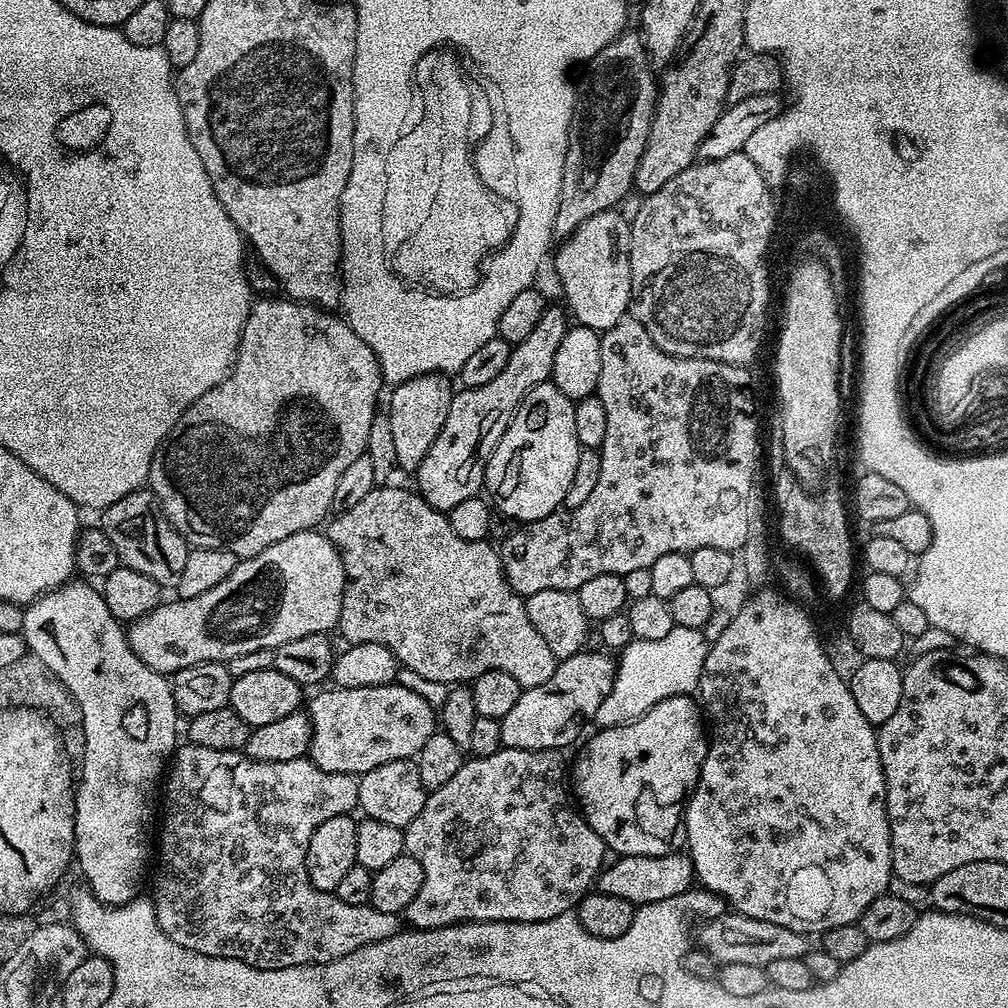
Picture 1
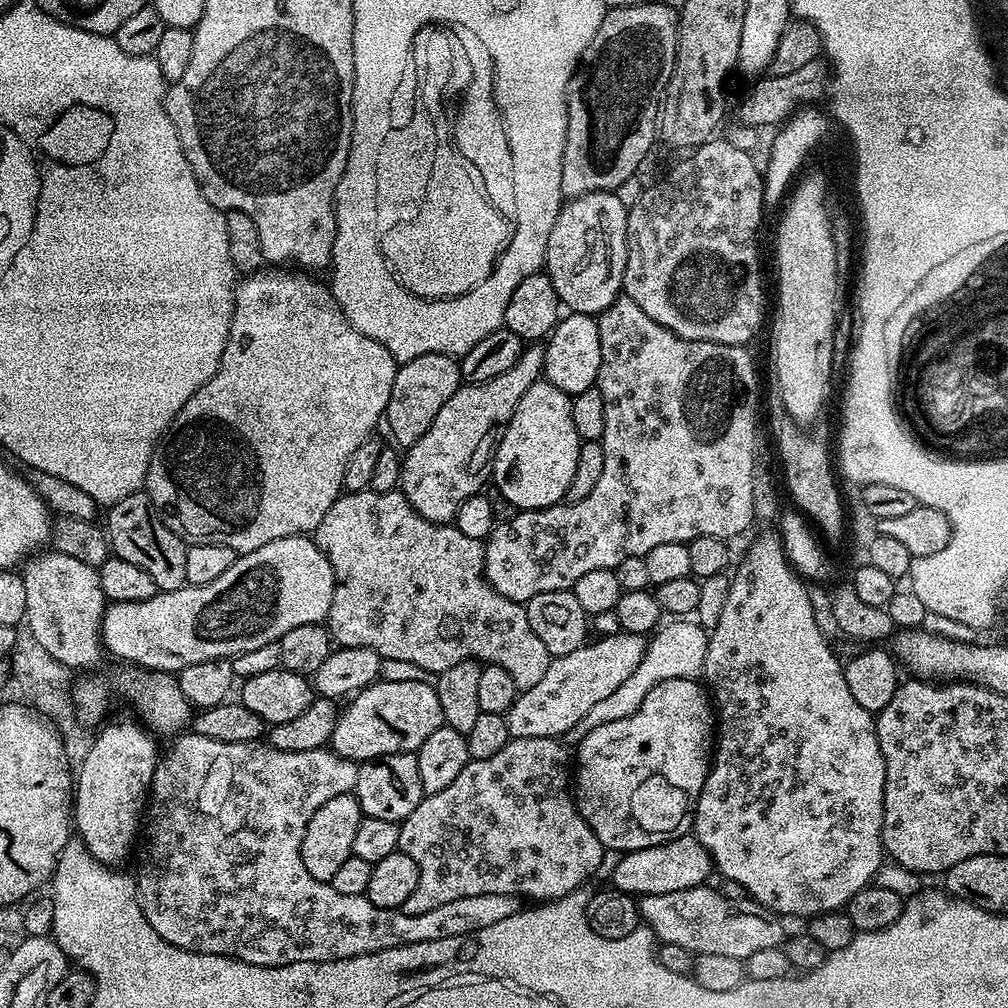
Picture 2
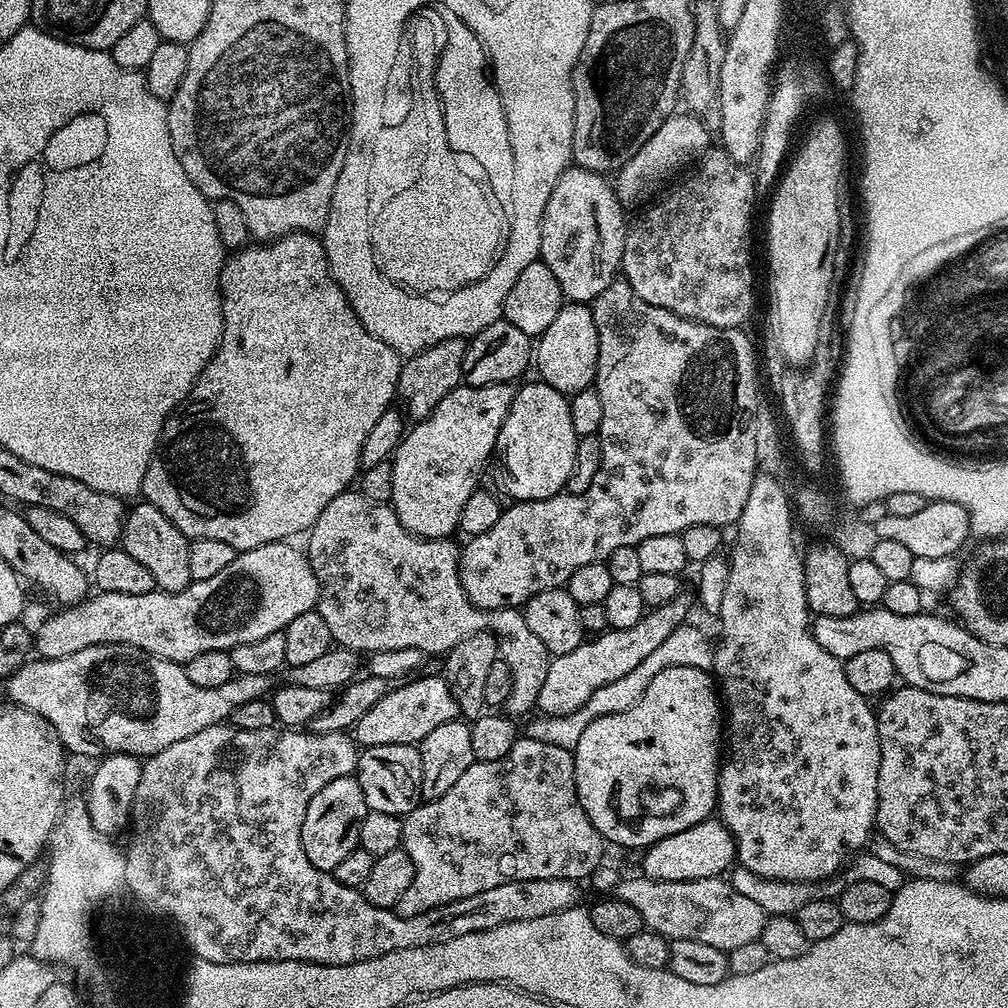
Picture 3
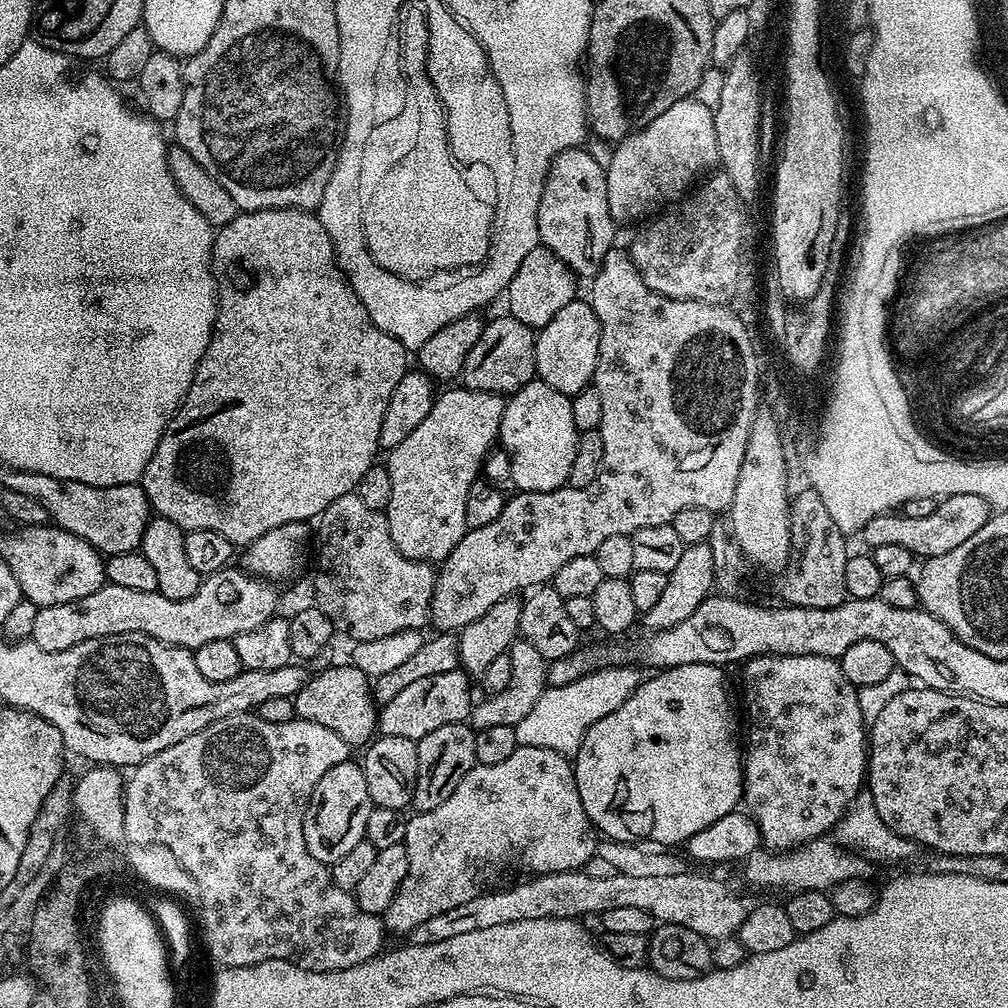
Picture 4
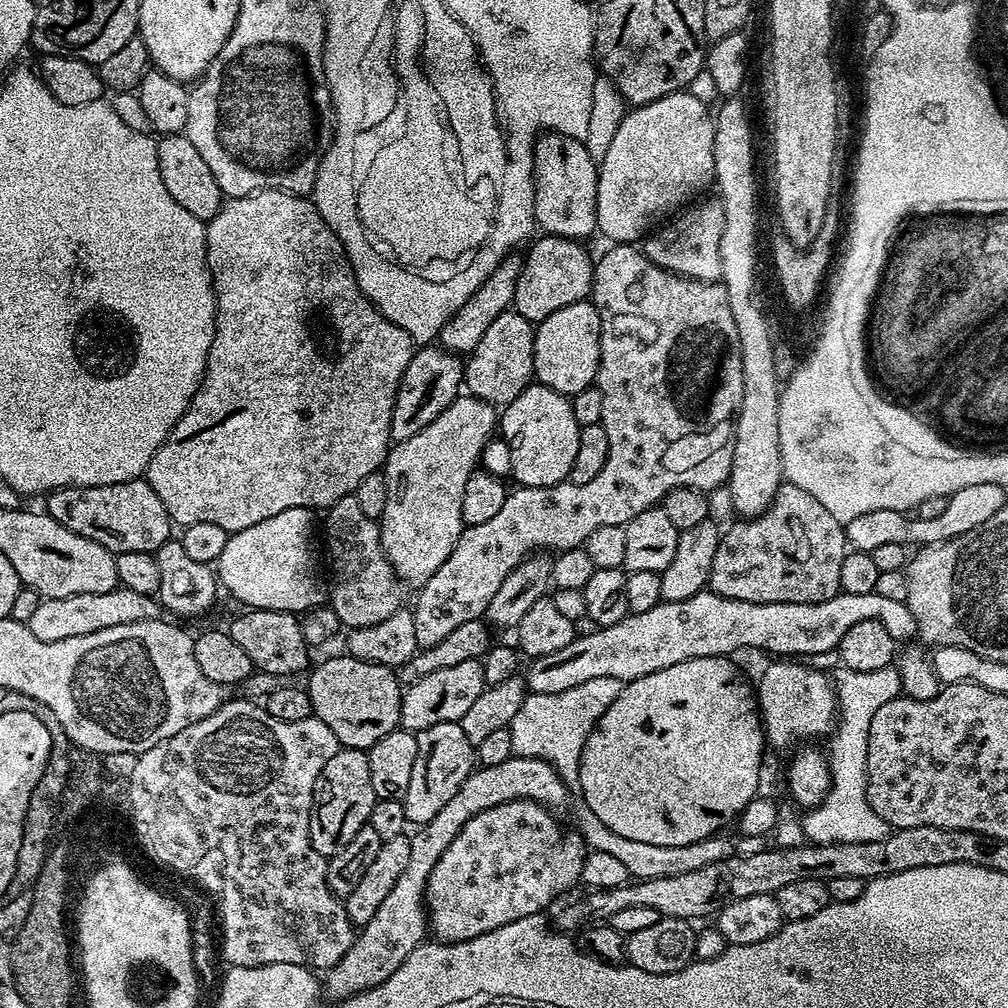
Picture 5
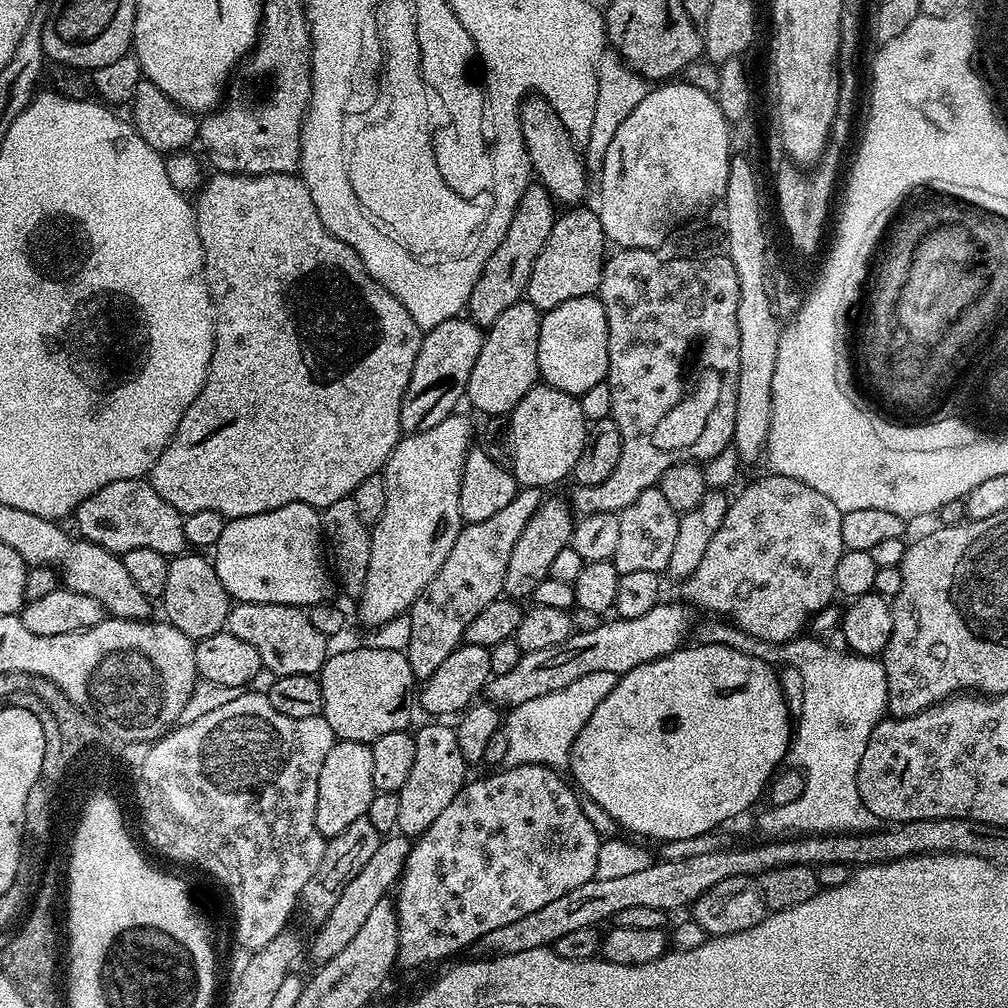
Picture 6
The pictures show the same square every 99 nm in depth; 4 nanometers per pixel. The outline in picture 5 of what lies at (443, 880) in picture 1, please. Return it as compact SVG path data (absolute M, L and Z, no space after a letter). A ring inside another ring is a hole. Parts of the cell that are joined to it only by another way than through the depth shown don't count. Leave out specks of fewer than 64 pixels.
M512 757L501 765L475 769L454 797L450 798L450 802L430 822L421 825L415 835L409 837L411 846L406 871L398 878L398 882L394 882L390 894L386 894L374 918L370 918L370 922L359 929L342 962L327 969L325 976L328 977L323 977L322 980L323 995L328 1000L330 998L330 1001L337 1002L386 982L386 978L390 978L390 974L394 974L394 970L406 962L408 955L419 944L425 943L430 917L424 903L424 891L430 870L434 870L438 858L449 848L458 830L470 817L490 806L501 805L502 802L532 800L545 807L555 808L554 806L562 805L565 798L568 798L568 791L560 775L541 759Z

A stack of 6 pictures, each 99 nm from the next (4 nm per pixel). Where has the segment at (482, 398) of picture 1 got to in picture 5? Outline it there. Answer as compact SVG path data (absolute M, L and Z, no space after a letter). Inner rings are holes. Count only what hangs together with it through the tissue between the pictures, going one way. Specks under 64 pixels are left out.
M461 394L456 397L434 422L422 426L414 438L395 441L391 445L388 459L382 469L386 478L386 510L378 521L380 545L390 562L398 580L405 585L419 586L427 582L430 574L450 558L454 546L466 527L462 518L462 494L466 494L466 482L472 472L477 471L480 451L488 444L492 432L498 428L498 412L491 404L477 396Z

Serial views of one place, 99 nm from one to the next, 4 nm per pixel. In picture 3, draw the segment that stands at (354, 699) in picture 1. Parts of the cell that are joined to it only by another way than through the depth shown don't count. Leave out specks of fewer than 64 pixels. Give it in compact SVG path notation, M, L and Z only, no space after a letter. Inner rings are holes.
M443 675L414 679L416 678L401 683L401 688L393 687L386 694L386 698L382 698L382 702L375 703L374 706L370 706L370 710L366 710L366 714L362 714L354 729L357 745L364 748L391 744L419 745L420 741L426 738L426 734L430 734L430 730L442 726L442 722L457 719L458 709L454 702L454 694Z

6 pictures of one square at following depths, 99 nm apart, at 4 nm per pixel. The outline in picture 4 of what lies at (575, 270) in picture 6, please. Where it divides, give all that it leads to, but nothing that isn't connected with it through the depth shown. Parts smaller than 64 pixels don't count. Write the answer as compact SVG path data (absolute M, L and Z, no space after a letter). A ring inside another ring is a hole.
M533 246L524 253L522 266L516 268L516 273L508 278L508 290L506 301L508 300L507 315L512 316L518 322L522 322L533 330L539 330L562 310L572 300L577 299L576 284L578 277L572 273L555 254L543 246Z

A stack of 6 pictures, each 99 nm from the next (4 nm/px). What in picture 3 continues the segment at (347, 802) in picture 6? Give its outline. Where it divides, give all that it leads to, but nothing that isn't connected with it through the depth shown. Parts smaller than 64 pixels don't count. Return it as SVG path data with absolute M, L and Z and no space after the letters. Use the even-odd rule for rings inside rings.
M355 775L326 782L326 786L310 798L306 818L302 818L302 850L306 850L306 858L310 858L318 870L334 871L338 862L359 845L358 830L362 830L362 818L366 818L367 813L366 798L362 798L362 786L358 786Z

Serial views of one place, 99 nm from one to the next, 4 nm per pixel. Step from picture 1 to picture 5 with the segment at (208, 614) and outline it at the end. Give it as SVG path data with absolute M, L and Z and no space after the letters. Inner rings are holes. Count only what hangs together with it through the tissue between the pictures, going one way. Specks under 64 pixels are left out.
M118 586L106 594L74 594L70 598L41 599L26 623L34 638L42 638L42 642L62 642L62 638L78 638L78 634L94 634L94 630L107 630L110 626L155 620L161 612L159 603L153 597L134 594L134 590Z

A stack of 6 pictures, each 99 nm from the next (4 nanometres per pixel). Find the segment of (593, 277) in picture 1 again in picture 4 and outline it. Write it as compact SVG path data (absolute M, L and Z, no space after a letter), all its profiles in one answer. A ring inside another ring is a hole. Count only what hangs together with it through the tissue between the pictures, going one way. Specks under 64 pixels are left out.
M587 147L567 148L562 150L552 160L550 170L542 182L540 201L538 202L538 234L540 244L549 248L578 278L591 278L598 274L600 264L606 258L606 254L617 243L617 221L610 214L610 202L606 198L607 171L594 162L594 158L588 152Z

